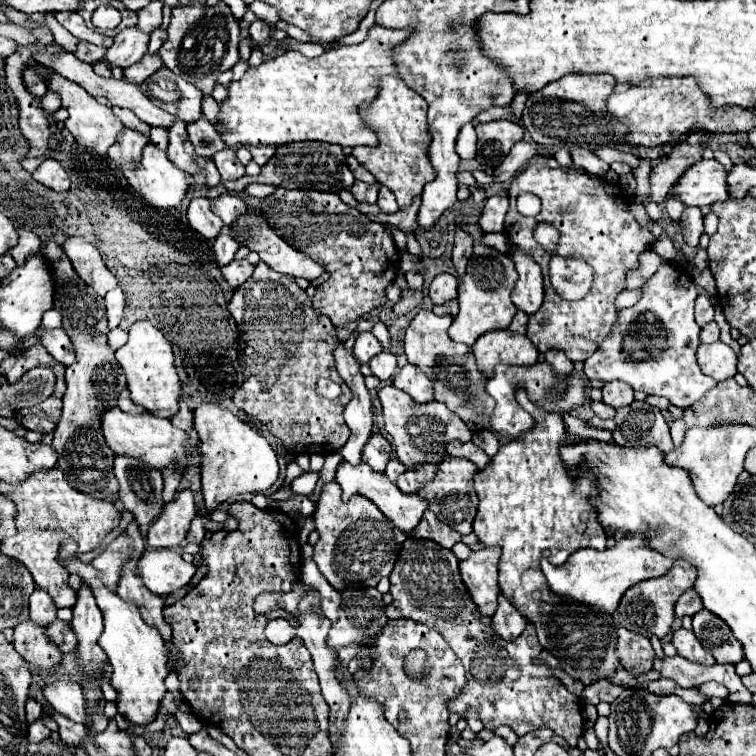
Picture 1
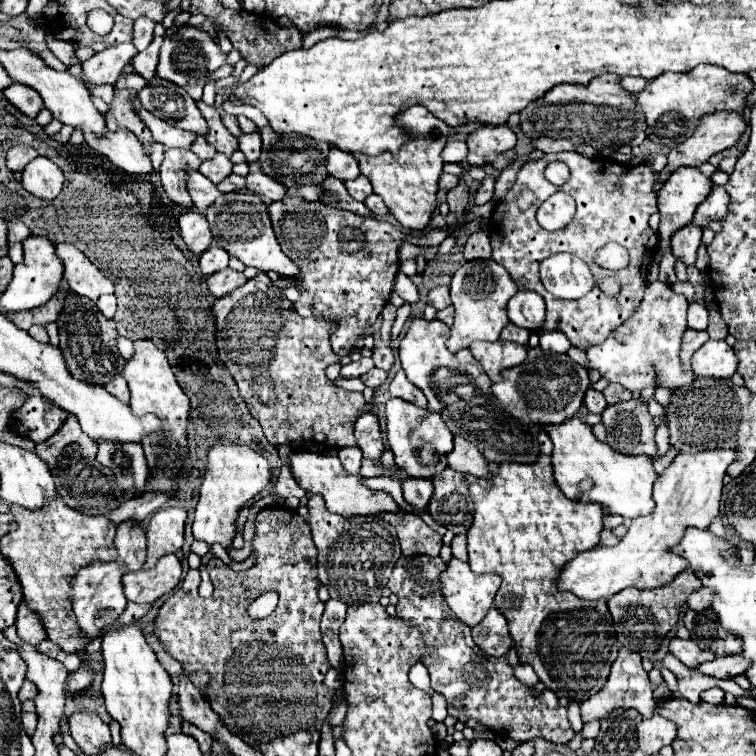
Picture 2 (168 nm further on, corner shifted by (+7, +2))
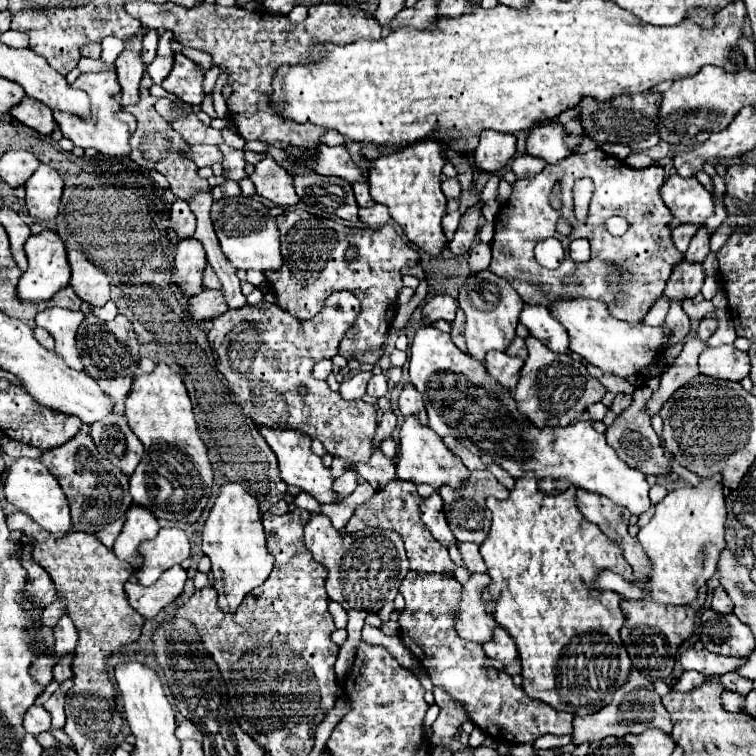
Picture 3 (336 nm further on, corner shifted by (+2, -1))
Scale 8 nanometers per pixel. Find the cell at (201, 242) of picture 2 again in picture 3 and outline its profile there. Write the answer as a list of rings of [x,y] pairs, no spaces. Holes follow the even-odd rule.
[[[193,236],[179,240],[173,264],[173,274],[175,274],[173,282],[181,284],[185,296],[195,296],[201,292],[201,276],[205,266],[207,266],[207,256],[199,240]]]

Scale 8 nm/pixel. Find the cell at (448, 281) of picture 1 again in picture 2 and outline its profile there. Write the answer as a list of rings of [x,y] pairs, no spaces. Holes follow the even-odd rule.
[[[436,287],[436,289],[432,289],[432,291],[428,293],[426,303],[432,305],[432,307],[436,307],[436,309],[448,307],[448,305],[452,303],[452,301],[450,301],[450,291],[448,291],[448,287]]]

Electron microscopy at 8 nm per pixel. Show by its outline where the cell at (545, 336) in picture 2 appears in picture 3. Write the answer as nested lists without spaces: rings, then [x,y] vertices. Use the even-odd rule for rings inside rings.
[[[525,306],[519,314],[519,322],[529,330],[531,336],[541,340],[553,352],[569,350],[567,330],[559,320],[555,320],[544,306]]]

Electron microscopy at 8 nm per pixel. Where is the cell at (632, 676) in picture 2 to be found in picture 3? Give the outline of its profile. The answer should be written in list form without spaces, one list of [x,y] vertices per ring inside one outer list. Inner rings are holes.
[[[631,668],[625,684],[615,690],[613,702],[595,712],[593,716],[575,716],[573,720],[573,744],[583,744],[583,742],[595,742],[603,740],[607,736],[625,736],[625,734],[637,734],[645,732],[645,728],[661,728],[663,732],[671,732],[673,724],[667,714],[667,710],[661,704],[661,698],[653,690],[653,684],[637,670]]]

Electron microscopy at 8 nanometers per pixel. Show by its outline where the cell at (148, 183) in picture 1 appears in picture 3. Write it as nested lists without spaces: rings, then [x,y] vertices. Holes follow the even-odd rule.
[[[101,70],[101,72],[89,72],[81,74],[73,88],[85,90],[91,96],[91,118],[89,120],[77,120],[77,116],[69,116],[63,112],[55,112],[55,120],[63,132],[65,138],[69,138],[75,146],[81,148],[95,148],[105,156],[115,156],[115,158],[129,158],[131,156],[131,144],[129,144],[129,128],[125,122],[115,120],[115,112],[119,110],[119,100],[121,100],[121,90],[117,82],[115,70]]]

